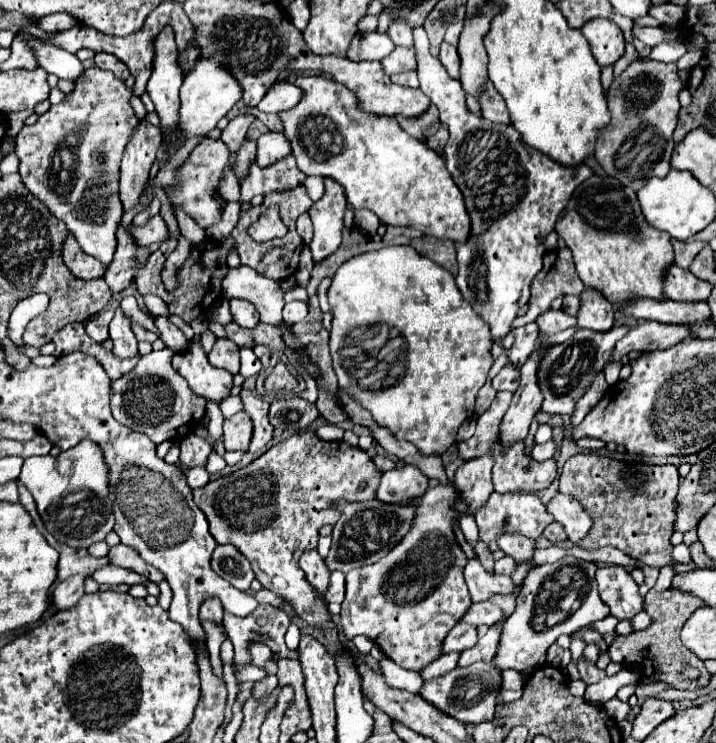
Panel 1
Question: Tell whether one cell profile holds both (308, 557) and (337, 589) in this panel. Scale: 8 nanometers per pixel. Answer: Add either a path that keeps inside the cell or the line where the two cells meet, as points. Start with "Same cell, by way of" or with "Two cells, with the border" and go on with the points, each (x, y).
Two cells, with the border (325, 603), (326, 595), (328, 594), (328, 589), (330, 586), (331, 572)

